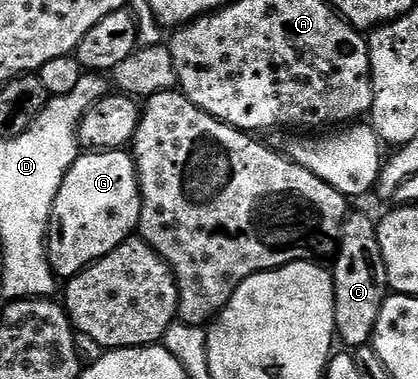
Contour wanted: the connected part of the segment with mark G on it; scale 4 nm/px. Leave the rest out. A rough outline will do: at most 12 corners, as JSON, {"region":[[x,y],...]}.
{"region":[[127,149],[84,152],[50,212],[48,263],[67,280],[140,225]]}

